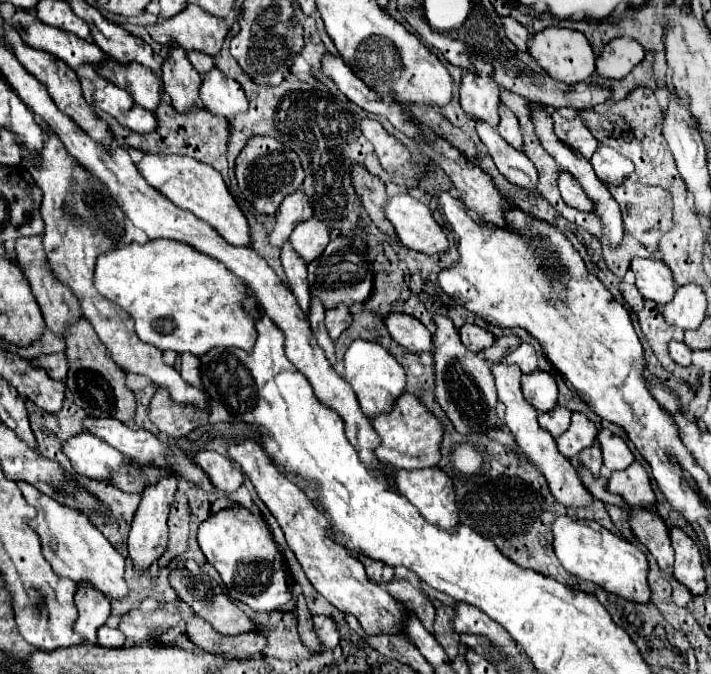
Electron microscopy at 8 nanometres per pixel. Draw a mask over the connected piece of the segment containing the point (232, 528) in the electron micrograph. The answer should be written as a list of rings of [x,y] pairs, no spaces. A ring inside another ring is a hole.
[[[235,505],[235,507],[223,509],[219,513],[213,513],[207,521],[203,521],[199,525],[197,541],[199,541],[199,547],[205,553],[207,561],[219,571],[225,587],[229,589],[231,599],[237,599],[237,601],[249,605],[253,611],[275,611],[275,609],[281,609],[291,599],[291,589],[289,589],[287,573],[285,573],[285,559],[273,539],[273,533],[267,527],[267,523],[257,519],[249,509]]]

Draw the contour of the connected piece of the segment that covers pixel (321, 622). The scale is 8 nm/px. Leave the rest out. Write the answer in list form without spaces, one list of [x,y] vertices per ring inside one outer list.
[[[313,615],[313,623],[315,623],[317,637],[321,639],[321,643],[323,643],[327,649],[333,649],[333,647],[339,645],[339,629],[337,629],[337,623],[335,623],[333,617]]]

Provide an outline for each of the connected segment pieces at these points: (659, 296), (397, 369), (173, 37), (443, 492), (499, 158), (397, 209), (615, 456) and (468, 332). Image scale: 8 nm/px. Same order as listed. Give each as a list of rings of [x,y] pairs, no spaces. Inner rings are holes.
[[[633,259],[631,261],[631,271],[635,273],[637,289],[645,299],[651,299],[659,305],[665,305],[673,299],[675,295],[675,281],[671,275],[671,269],[659,261],[659,259]]]
[[[363,339],[353,341],[347,349],[347,353],[345,353],[343,363],[345,363],[343,365],[345,367],[343,379],[355,389],[359,405],[361,405],[361,409],[367,417],[375,417],[379,413],[391,411],[395,401],[399,399],[399,395],[405,391],[405,371],[403,371],[403,367],[379,343],[363,341]]]
[[[187,5],[179,15],[165,19],[157,25],[147,25],[149,35],[161,45],[179,45],[185,51],[197,49],[207,55],[217,55],[229,33],[229,23],[209,15],[199,5]]]
[[[429,467],[429,469],[417,469],[417,471],[397,471],[395,473],[395,485],[397,491],[409,499],[411,505],[415,505],[419,509],[419,513],[425,517],[427,523],[445,529],[445,531],[455,531],[455,527],[459,525],[459,511],[457,511],[457,503],[455,503],[455,487],[451,477],[437,469],[437,467]]]
[[[477,121],[477,135],[481,137],[483,145],[487,147],[489,155],[493,157],[497,169],[517,187],[535,191],[537,189],[537,171],[535,165],[527,159],[523,151],[513,149],[499,133],[495,127],[489,123]]]
[[[407,195],[391,197],[385,205],[387,219],[395,225],[401,243],[413,251],[435,255],[449,249],[447,235],[433,219],[429,207]]]
[[[601,429],[599,435],[597,435],[597,441],[601,443],[601,449],[603,449],[603,463],[609,471],[621,471],[621,469],[627,469],[635,457],[633,453],[629,451],[627,443],[613,435],[609,429]]]
[[[463,325],[459,333],[461,333],[463,345],[473,353],[483,351],[483,347],[491,347],[495,341],[495,337],[487,329],[481,329],[477,325]]]

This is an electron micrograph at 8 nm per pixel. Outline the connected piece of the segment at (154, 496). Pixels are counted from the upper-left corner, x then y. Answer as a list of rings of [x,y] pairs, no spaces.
[[[163,477],[159,479],[157,485],[147,487],[147,491],[141,497],[139,509],[135,513],[135,519],[131,523],[131,533],[129,533],[129,557],[133,561],[133,569],[137,573],[145,573],[153,563],[161,559],[161,555],[167,549],[169,541],[169,529],[167,529],[167,515],[173,503],[173,495],[177,491],[177,479],[175,477]]]

